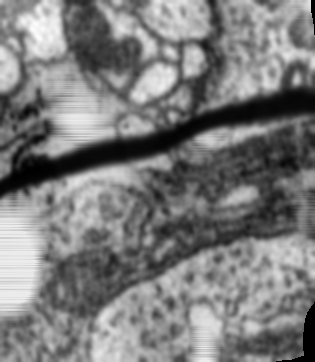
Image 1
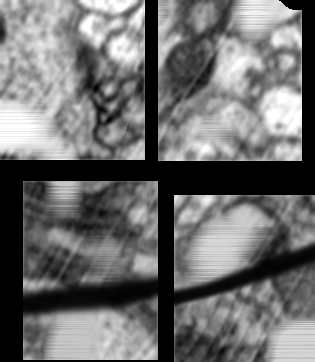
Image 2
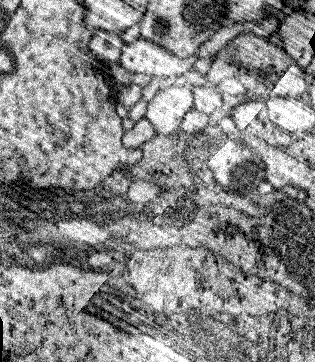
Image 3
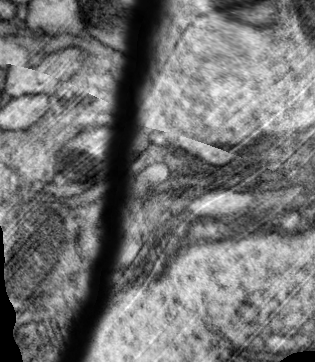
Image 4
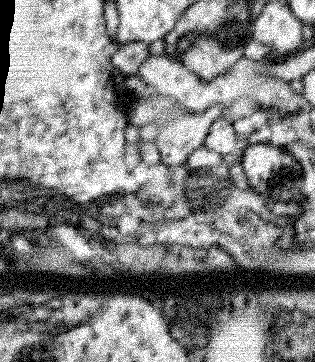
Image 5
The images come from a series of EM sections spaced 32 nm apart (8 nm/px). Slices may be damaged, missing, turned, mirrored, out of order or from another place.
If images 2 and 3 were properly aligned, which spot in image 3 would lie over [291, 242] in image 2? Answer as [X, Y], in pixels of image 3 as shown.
[266, 171]

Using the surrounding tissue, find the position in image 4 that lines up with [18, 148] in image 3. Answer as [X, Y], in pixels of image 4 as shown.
[260, 103]

